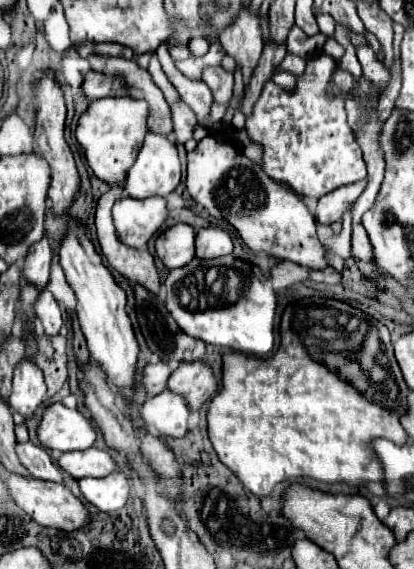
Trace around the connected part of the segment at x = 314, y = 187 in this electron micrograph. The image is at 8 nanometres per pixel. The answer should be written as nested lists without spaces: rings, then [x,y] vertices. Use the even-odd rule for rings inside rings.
[[[326,53],[314,55],[306,63],[304,75],[296,83],[294,93],[284,93],[274,81],[268,81],[252,117],[246,119],[246,131],[252,141],[264,147],[264,171],[274,179],[288,183],[298,195],[322,197],[338,187],[356,183],[366,177],[366,163],[362,149],[358,147],[350,125],[346,123],[344,100],[328,97],[328,88],[333,85],[332,71],[336,62]],[[334,121],[334,149],[328,149],[324,131],[330,131]]]

